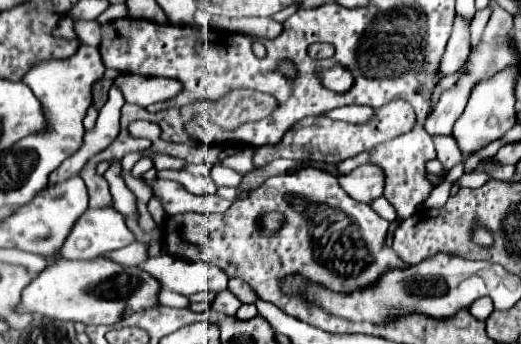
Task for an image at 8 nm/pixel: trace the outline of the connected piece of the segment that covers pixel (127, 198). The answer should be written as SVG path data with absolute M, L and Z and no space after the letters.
M111 159L109 161L109 169L103 175L109 183L111 195L113 195L113 207L121 213L121 215L133 215L137 213L135 209L135 195L127 189L123 177L121 177L121 161L119 159Z

